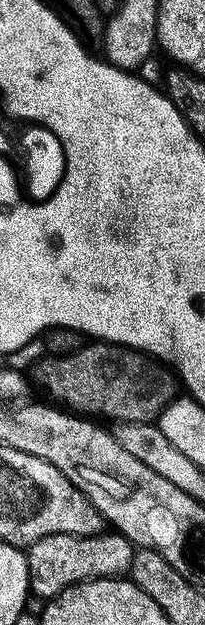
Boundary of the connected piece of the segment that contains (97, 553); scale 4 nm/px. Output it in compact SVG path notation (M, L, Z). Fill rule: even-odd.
M121 534L101 535L54 535L37 541L26 552L31 570L31 590L43 601L56 599L62 591L76 587L78 583L89 583L93 579L121 579L130 576L136 546Z

